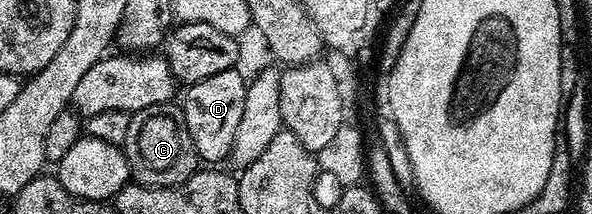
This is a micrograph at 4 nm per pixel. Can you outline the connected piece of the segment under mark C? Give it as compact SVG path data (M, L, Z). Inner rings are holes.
M175 102L132 112L125 151L131 167L131 180L144 184L146 188L177 186L201 168L193 138L189 138L189 130L185 126L183 109Z

